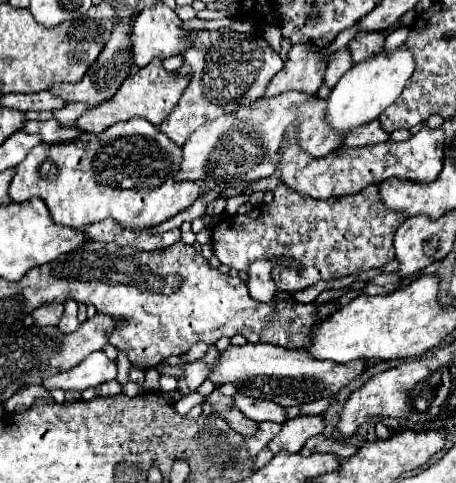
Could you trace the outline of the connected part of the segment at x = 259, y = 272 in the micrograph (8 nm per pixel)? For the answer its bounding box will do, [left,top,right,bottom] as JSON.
[246,258,301,302]

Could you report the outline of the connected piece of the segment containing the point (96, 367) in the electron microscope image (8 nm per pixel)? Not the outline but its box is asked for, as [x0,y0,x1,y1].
[44,352,116,390]

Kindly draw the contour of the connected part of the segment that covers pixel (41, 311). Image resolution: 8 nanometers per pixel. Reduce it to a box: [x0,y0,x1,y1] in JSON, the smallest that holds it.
[30,302,64,326]

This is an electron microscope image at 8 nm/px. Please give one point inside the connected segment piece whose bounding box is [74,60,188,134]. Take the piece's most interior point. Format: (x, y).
(151, 93)

